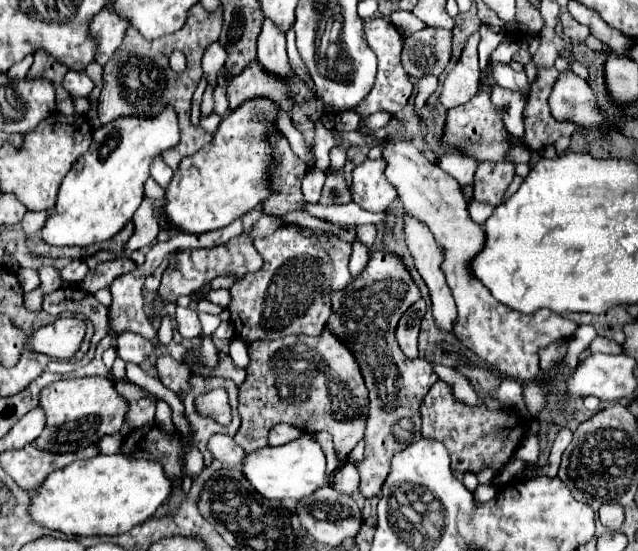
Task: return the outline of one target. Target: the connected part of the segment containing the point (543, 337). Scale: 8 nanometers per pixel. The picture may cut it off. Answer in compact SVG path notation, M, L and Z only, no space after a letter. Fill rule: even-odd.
M382 138L378 144L384 144L382 158L386 160L386 178L396 188L400 202L404 204L406 214L418 216L424 224L428 224L430 232L438 244L442 244L446 252L446 282L452 290L452 296L458 306L458 324L456 338L474 354L490 362L494 368L520 378L532 380L538 374L538 350L548 346L550 342L564 338L564 332L576 332L578 324L562 318L554 312L536 312L534 316L526 316L522 312L510 312L504 304L498 304L494 296L486 290L486 286L478 284L474 276L470 276L468 262L482 250L484 232L482 226L472 222L468 214L468 202L462 196L460 184L446 174L438 164L432 164L412 142L402 138Z

